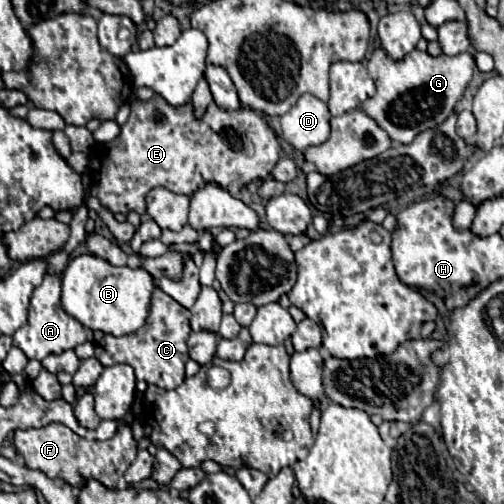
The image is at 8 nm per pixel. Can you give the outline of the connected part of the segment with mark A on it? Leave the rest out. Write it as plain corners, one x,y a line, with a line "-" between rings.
45,275
43,283
33,291
28,309
27,327
21,327
13,335
13,345
19,347
27,359
45,359
49,353
63,353
67,349
75,349
77,345
89,339
85,327
69,317
61,307
61,279
57,275

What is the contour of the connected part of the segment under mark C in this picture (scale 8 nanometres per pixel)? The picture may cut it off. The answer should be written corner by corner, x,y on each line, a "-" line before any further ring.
155,287
145,325
131,335
123,335
123,337
105,335
95,345
95,357
101,361
103,367
127,363
135,369
137,379
153,383
161,389
179,387
179,383
183,383
185,379
185,363
189,359
189,353
187,353
187,337
191,333
189,319
191,319
189,309
175,303
175,299
171,299
167,293

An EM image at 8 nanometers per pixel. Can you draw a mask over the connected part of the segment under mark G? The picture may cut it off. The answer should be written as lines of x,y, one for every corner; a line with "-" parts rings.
375,49
367,63
367,71
377,87
377,93
361,107
379,123
379,127
389,133
393,141
407,145
421,131
441,125
453,113
467,83
473,77
473,67
475,61
471,53
461,53
455,57
431,57
429,53
415,49
401,61
395,61
387,55
387,51

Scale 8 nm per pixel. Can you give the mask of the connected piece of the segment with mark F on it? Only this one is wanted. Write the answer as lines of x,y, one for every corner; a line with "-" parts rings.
49,423
39,429
17,429
15,431
15,449
19,453
23,453
25,465
29,469
43,471
51,479
61,477
71,487
83,487
87,479
97,479
105,487
115,489
117,479
135,461
137,441
133,439
131,427
127,423
121,423
119,431
107,441
87,441
87,439
75,435
63,423

